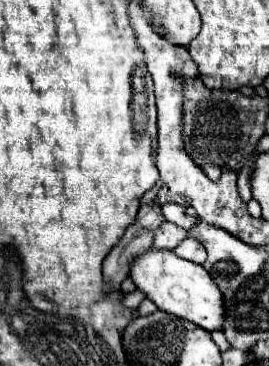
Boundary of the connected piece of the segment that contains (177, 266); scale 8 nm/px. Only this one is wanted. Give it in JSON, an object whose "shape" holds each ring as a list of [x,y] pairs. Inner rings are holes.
{"shape":[[[152,249],[132,263],[130,277],[134,279],[136,287],[158,305],[158,309],[168,311],[186,321],[192,321],[198,327],[204,327],[206,331],[222,331],[224,323],[222,291],[210,279],[210,273],[206,273],[202,265],[194,265],[192,261],[180,259],[172,251]]]}

